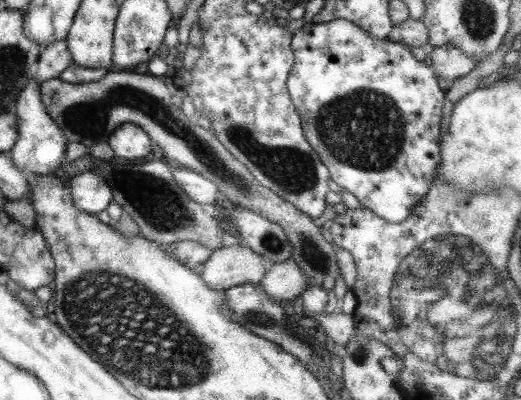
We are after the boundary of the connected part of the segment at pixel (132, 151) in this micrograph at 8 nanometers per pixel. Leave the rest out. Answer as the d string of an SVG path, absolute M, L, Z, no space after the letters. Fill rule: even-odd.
M122 124L112 131L108 146L120 158L142 158L151 150L148 134L136 124Z

